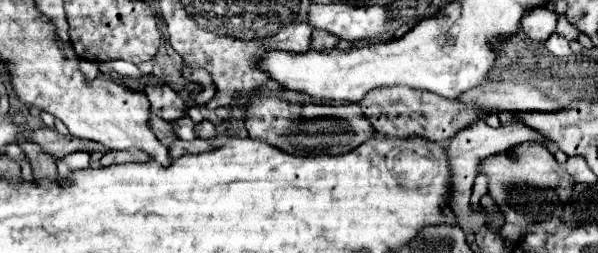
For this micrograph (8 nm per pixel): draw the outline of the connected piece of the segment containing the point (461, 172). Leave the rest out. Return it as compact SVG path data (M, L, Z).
M478 121L466 129L462 129L458 135L452 137L452 141L448 141L448 155L450 155L450 169L452 169L452 177L450 177L450 183L452 183L452 209L456 211L458 219L458 225L462 227L462 231L466 235L474 235L482 225L484 225L484 219L478 211L472 211L470 207L470 193L472 193L472 183L474 183L474 177L478 173L478 165L482 163L482 159L494 155L494 153L500 153L500 151L506 151L522 141L542 141L542 135L538 135L536 131L528 129L526 125L522 123L508 123L508 125L500 125L498 129L492 129L488 127L484 121Z

